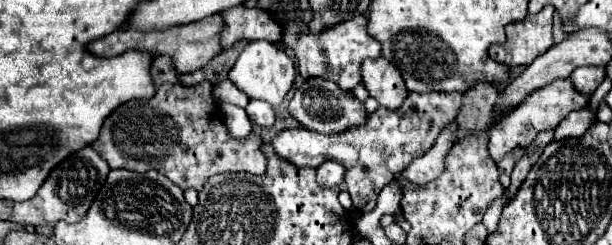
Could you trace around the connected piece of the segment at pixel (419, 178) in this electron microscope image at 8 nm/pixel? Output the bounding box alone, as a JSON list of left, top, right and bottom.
[401,119,457,188]

